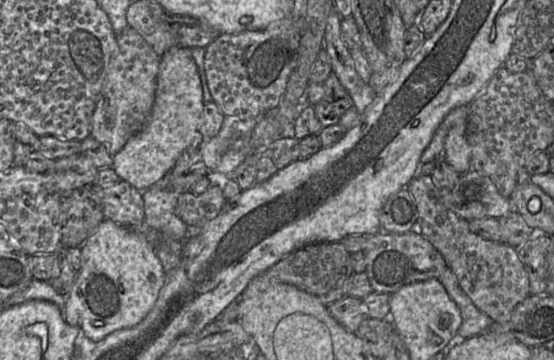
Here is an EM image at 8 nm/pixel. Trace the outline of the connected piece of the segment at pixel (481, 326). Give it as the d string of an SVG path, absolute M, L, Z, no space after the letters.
M447 268L437 280L443 285L460 310L462 323L457 334L462 339L468 339L486 332L494 321L476 308L471 299L461 289L454 273Z

